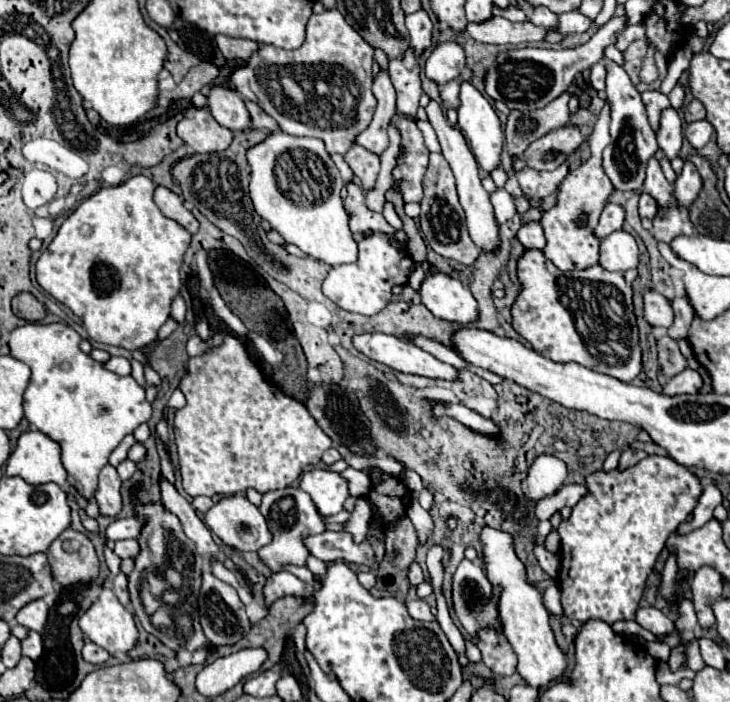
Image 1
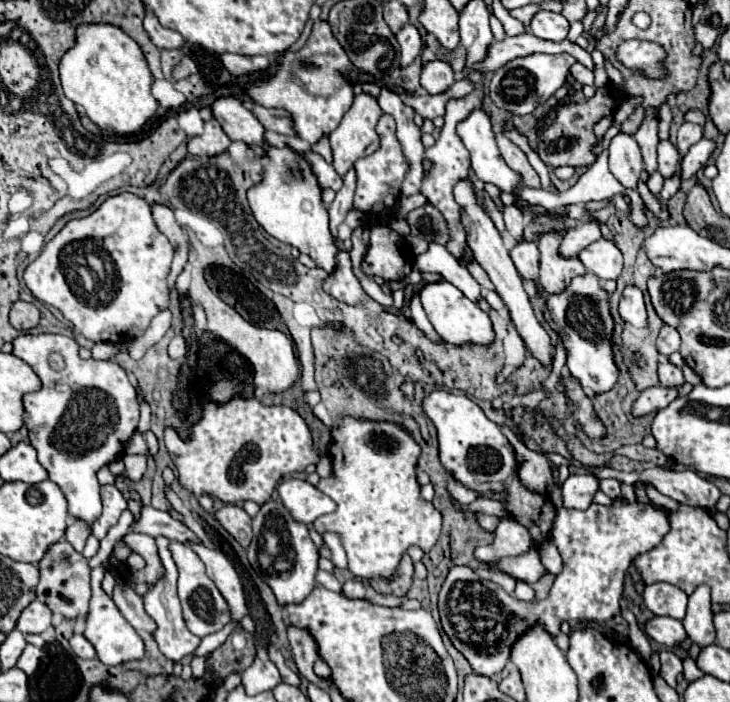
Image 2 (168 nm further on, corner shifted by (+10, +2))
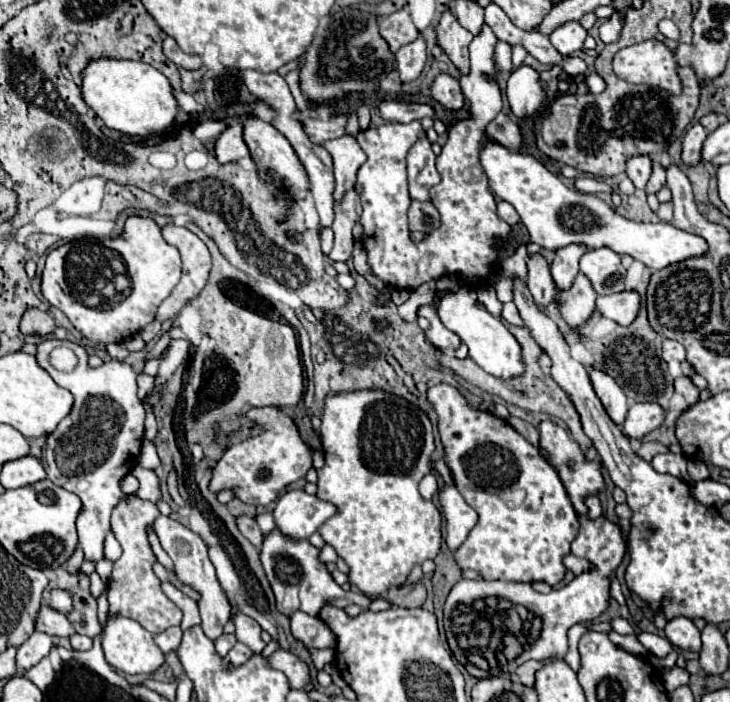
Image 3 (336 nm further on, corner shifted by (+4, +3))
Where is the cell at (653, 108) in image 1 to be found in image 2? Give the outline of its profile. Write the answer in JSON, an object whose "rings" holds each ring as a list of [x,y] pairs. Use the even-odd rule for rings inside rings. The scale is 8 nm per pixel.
{"rings":[[[653,108],[647,110],[647,118],[643,120],[641,128],[635,132],[635,140],[641,148],[641,154],[643,154],[643,168],[647,174],[653,174],[657,170],[657,144],[659,144],[659,138],[657,138],[657,118],[655,118],[655,112]]]}

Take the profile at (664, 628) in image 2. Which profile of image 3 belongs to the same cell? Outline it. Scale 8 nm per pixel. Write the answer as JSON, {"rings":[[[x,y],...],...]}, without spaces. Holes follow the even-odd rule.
{"rings":[[[687,617],[669,619],[663,631],[665,631],[665,637],[671,641],[673,647],[679,647],[683,651],[699,651],[701,649],[699,629]]]}

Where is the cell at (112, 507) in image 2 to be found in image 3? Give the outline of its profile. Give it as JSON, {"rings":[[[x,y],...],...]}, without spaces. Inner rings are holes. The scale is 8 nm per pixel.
{"rings":[[[123,497],[119,501],[119,505],[111,515],[111,531],[115,539],[121,543],[123,555],[113,563],[113,575],[107,585],[109,611],[139,621],[151,633],[161,633],[167,627],[181,623],[179,607],[169,597],[165,597],[165,593],[161,591],[161,581],[153,573],[153,563],[157,559],[149,547],[145,527],[151,525],[157,515],[159,515],[157,507],[139,497]]]}

